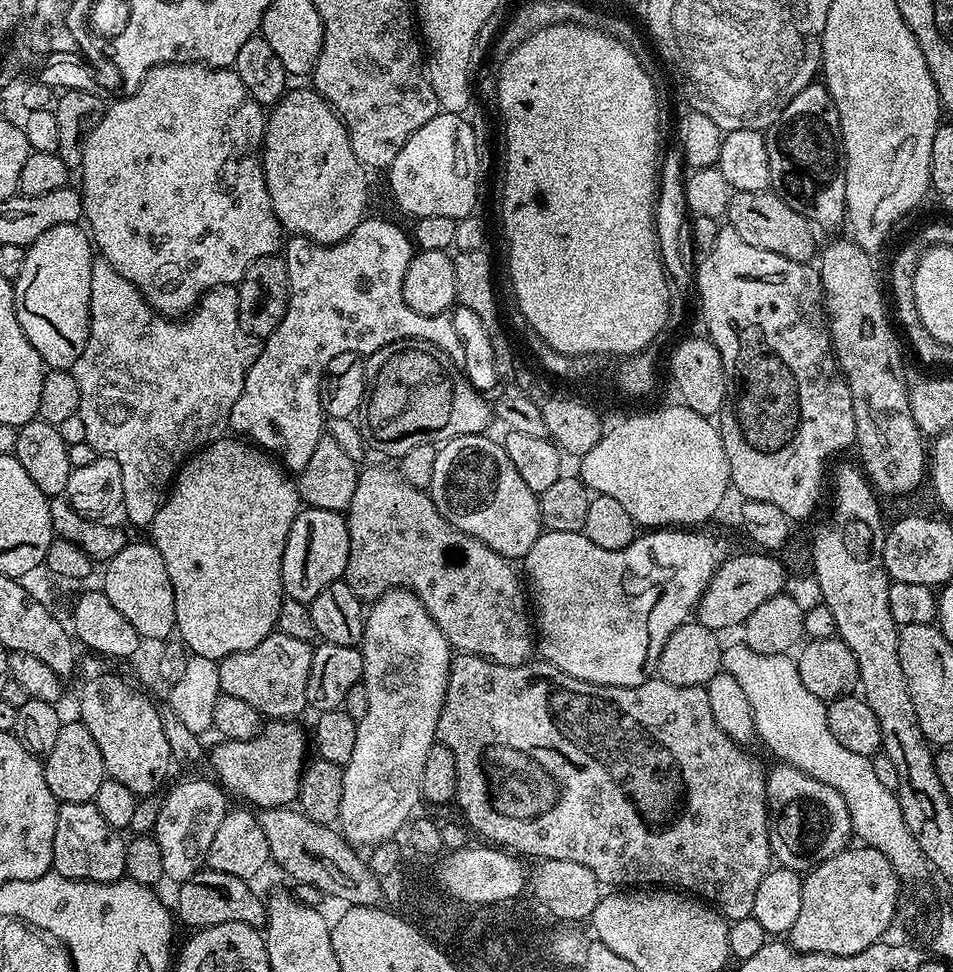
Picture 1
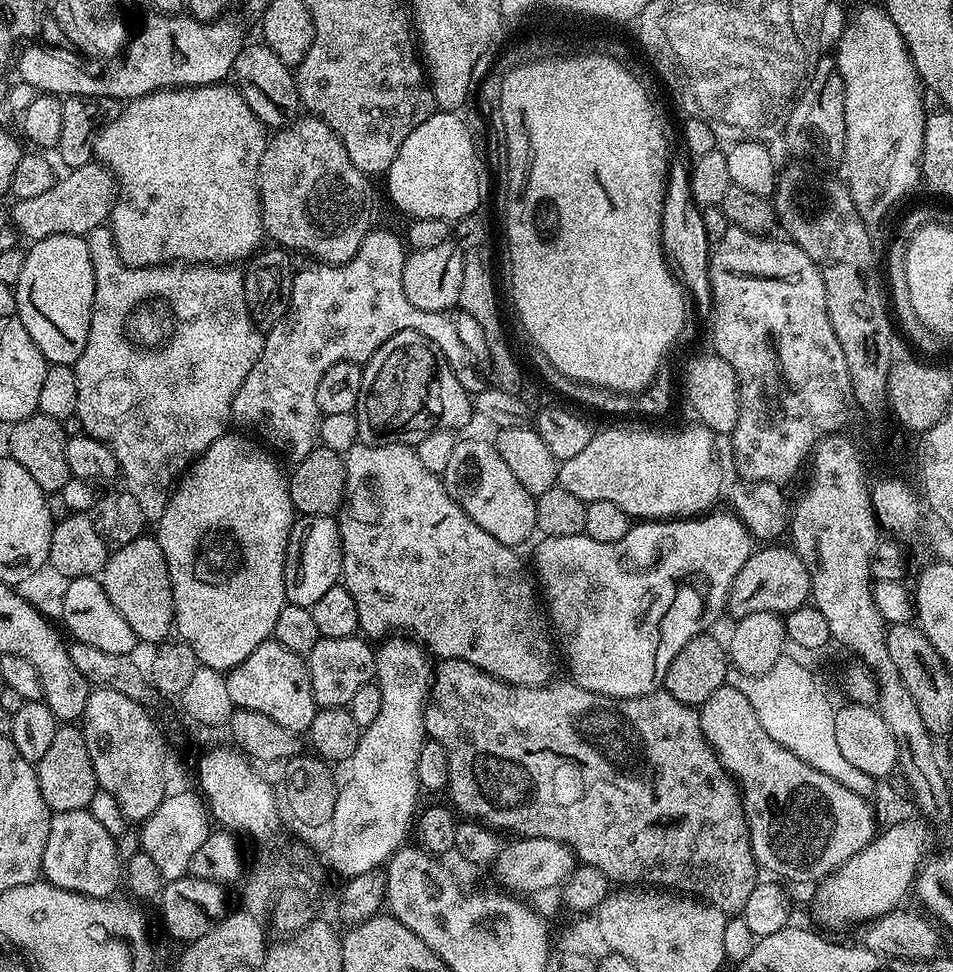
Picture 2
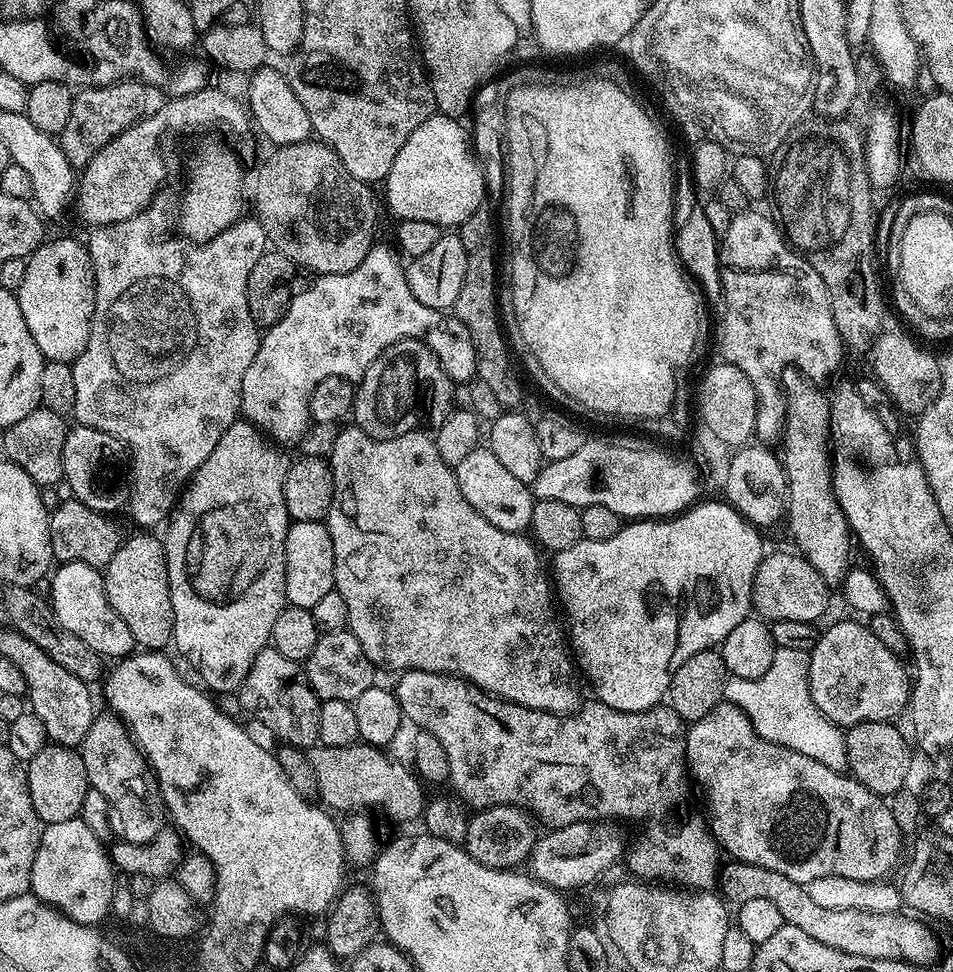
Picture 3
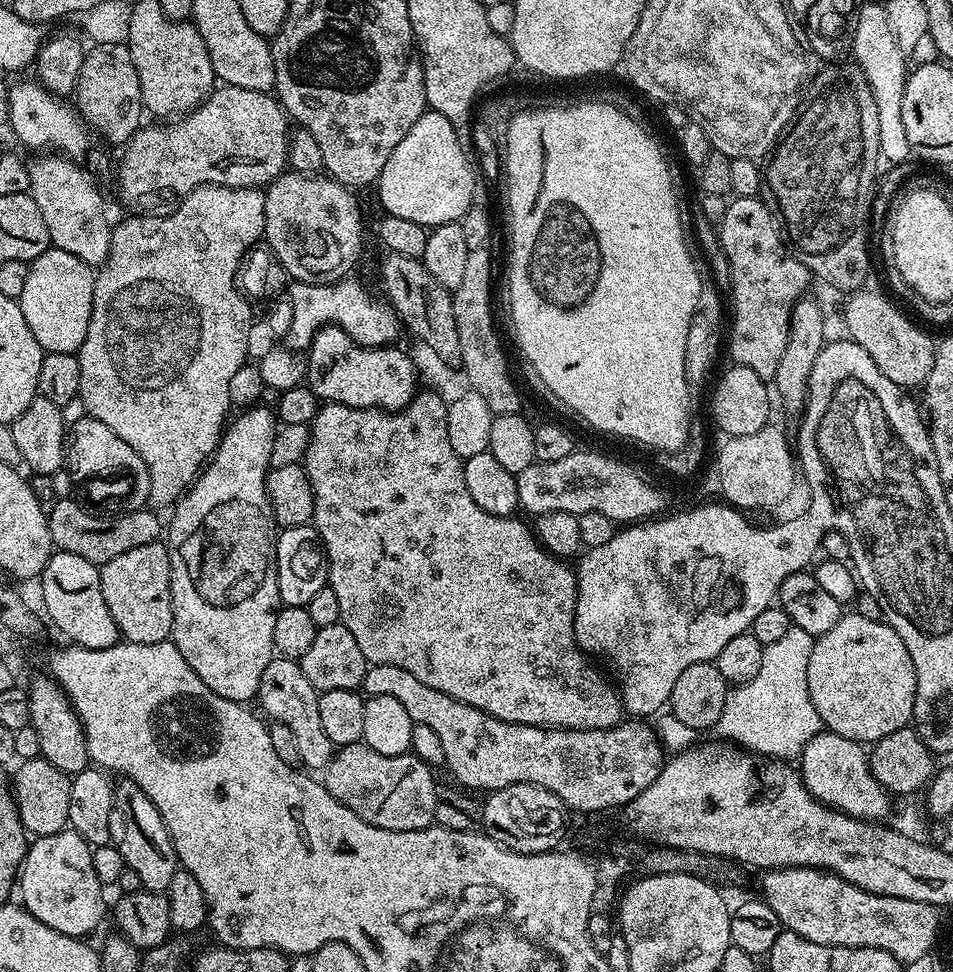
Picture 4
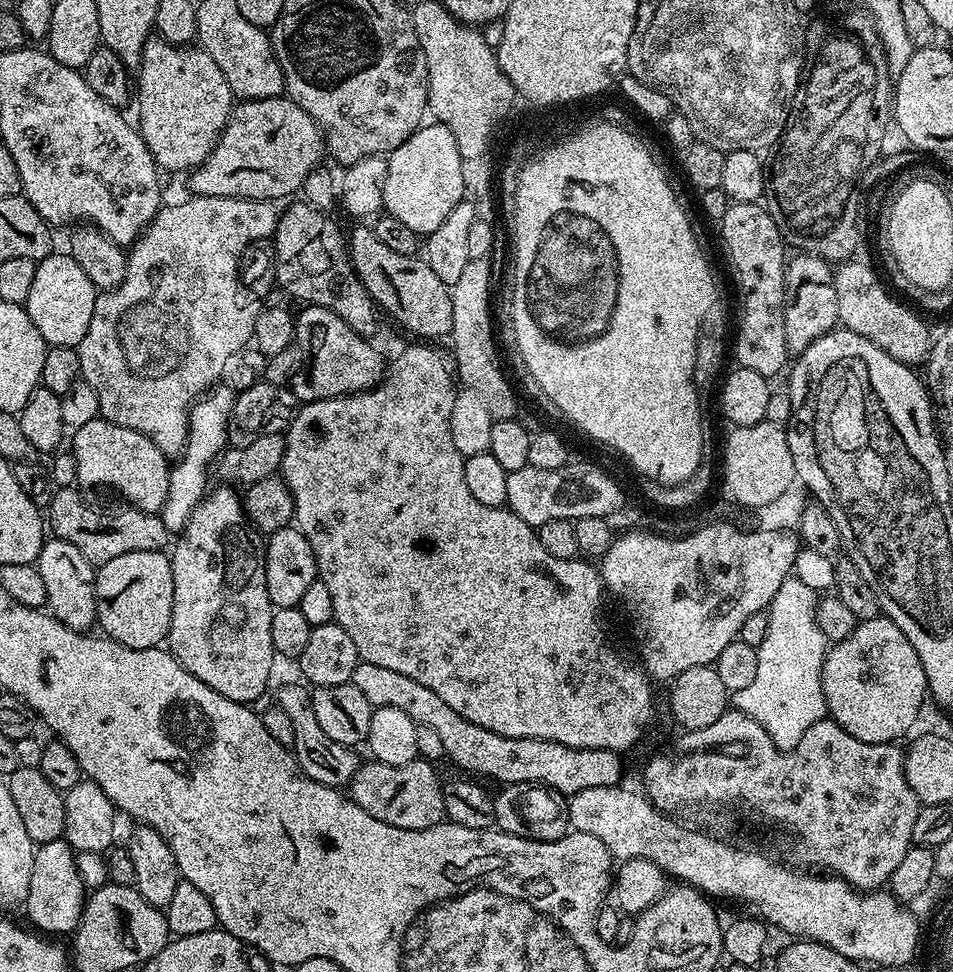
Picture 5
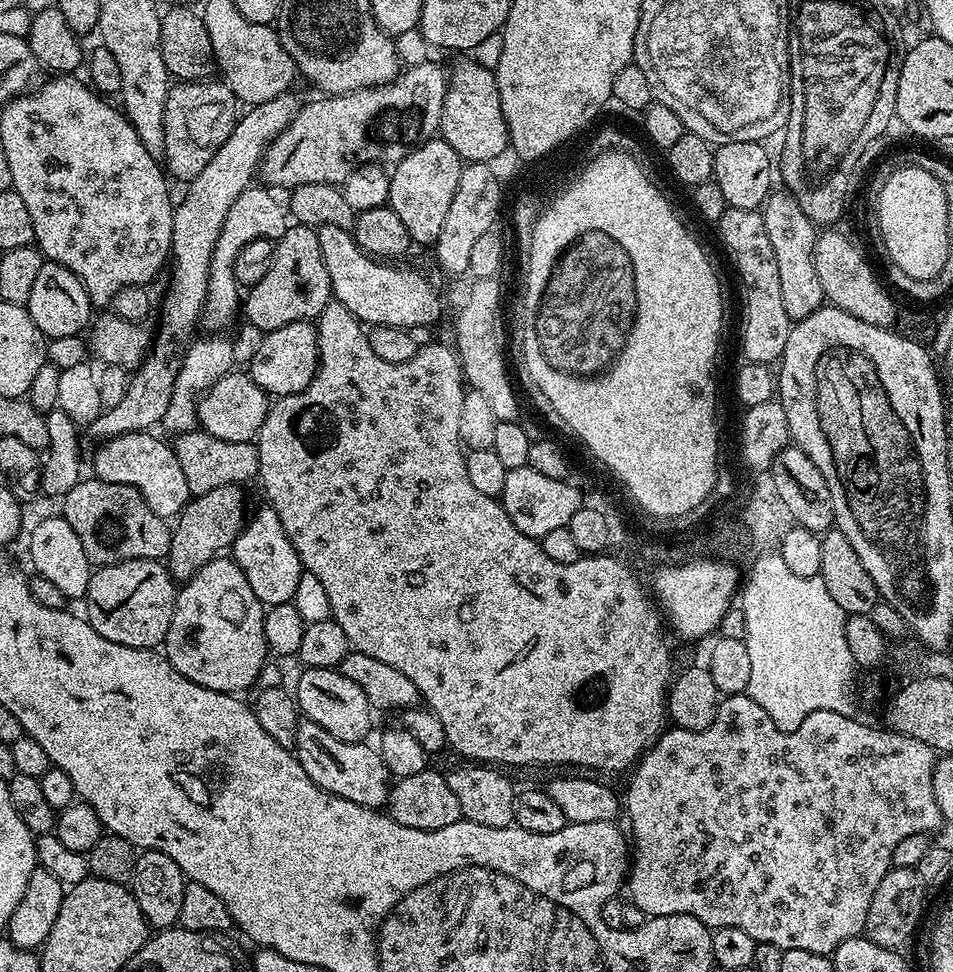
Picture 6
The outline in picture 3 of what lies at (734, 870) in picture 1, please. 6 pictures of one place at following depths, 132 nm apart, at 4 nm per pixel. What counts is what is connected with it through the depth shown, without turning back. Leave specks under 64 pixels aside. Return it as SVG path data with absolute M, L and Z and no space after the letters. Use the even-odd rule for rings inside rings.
M409 668L407 672L399 673L399 675L397 675L395 678L397 680L396 684L394 683L394 691L396 697L398 698L398 702L400 703L400 708L402 711L404 711L405 721L407 721L409 725L411 723L417 724L415 727L419 729L419 731L434 734L434 738L438 738L438 742L442 742L442 747L444 747L446 750L446 759L450 761L450 774L448 775L448 779L451 787L456 787L453 788L455 795L459 796L460 799L468 805L469 809L479 810L481 808L493 808L499 804L515 804L517 808L527 809L529 813L535 814L537 817L540 815L541 818L548 823L548 826L551 826L552 828L561 828L567 824L582 822L583 820L608 820L609 818L620 818L616 816L653 816L654 819L660 820L664 815L667 814L668 807L670 807L671 804L674 803L675 800L680 796L680 787L682 787L684 784L684 776L686 780L686 761L684 758L684 738L686 735L686 728L680 719L680 715L678 715L670 706L657 706L655 708L651 708L650 710L646 710L645 712L623 712L622 710L614 710L610 706L606 706L605 704L599 702L591 702L592 704L585 703L579 710L567 716L558 716L554 712L539 712L533 708L511 704L509 700L499 700L496 696L489 696L485 694L480 688L476 687L475 684L470 684L468 681L461 680L457 676L443 676L437 672L427 672L426 670L414 670L413 668ZM701 819L693 824L656 824L644 842L637 844L636 852L631 852L626 856L628 869L633 877L641 881L663 882L668 886L683 886L691 890L717 887L722 852Z

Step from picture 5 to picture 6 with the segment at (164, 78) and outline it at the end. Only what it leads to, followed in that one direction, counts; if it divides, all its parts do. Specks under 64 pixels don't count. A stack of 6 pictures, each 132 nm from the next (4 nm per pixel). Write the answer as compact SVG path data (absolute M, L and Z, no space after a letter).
M216 78L209 79L207 82L185 80L173 83L169 87L166 98L166 114L164 115L164 159L162 164L167 175L173 181L187 182L198 178L198 174L202 174L206 162L210 162L210 158L214 158L214 154L218 154L222 142L226 142L226 138L230 138L238 119L236 108L238 109L236 95L229 90L227 84Z

